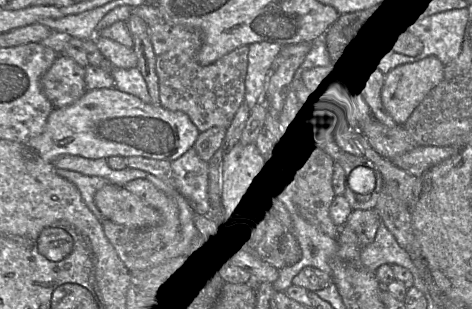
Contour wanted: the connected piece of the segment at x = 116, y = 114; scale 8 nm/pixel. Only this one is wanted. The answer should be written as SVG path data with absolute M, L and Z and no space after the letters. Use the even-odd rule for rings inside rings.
M112 87L87 90L73 104L54 108L44 131L23 145L35 150L30 153L36 153L52 164L65 155L88 159L142 156L174 161L193 147L200 133L187 114L144 103L136 96Z

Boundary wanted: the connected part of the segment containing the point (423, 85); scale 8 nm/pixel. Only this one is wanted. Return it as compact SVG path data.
M431 55L416 62L397 66L383 74L380 102L398 126L403 126L413 110L444 79L444 67L436 56Z

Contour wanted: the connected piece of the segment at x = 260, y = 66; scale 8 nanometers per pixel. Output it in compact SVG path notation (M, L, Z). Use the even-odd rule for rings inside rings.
M259 42L249 46L248 70L245 80L245 102L252 110L265 99L273 62L282 49L277 43Z

